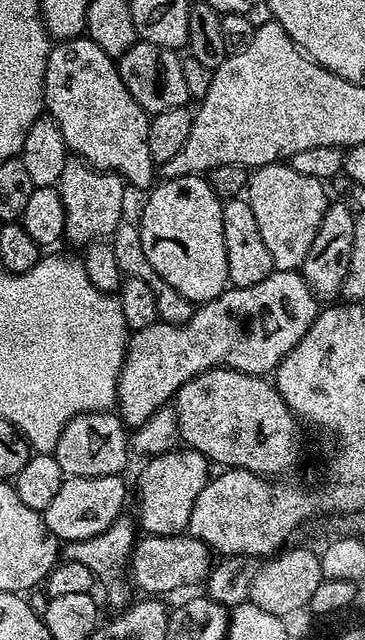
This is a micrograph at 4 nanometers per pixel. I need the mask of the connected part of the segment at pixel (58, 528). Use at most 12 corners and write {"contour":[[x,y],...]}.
{"contour":[[114,476],[65,477],[46,528],[90,540],[125,513],[130,486]]}

